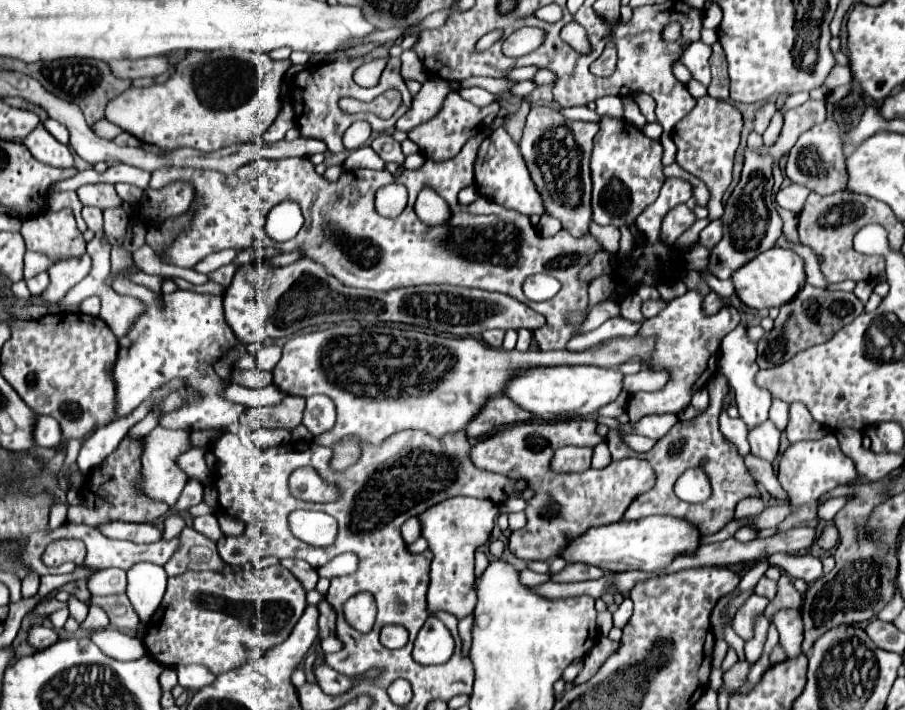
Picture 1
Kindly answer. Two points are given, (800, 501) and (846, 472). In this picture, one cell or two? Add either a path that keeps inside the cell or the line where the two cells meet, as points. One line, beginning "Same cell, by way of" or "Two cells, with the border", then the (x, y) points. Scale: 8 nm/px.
Same cell, by way of (809, 478)

